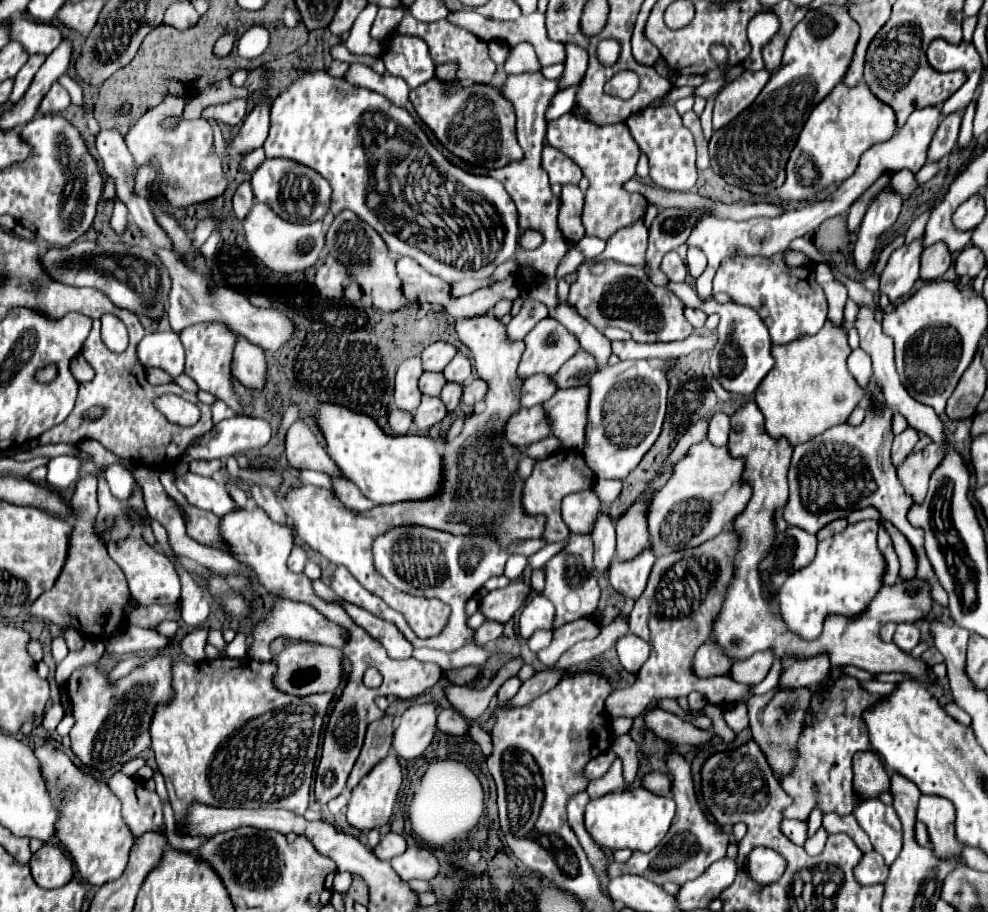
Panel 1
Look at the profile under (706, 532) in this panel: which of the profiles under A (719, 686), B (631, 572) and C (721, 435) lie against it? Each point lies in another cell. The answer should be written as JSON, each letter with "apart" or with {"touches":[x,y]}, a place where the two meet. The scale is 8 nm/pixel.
{"A":{"touches":[696,545]},"B":{"touches":[653,549]},"C":{"touches":[714,443]}}

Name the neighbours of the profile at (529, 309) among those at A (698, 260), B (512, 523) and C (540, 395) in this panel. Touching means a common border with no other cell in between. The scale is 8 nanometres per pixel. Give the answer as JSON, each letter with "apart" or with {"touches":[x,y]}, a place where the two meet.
{"A":"apart","B":{"touches":[509,337]},"C":"apart"}

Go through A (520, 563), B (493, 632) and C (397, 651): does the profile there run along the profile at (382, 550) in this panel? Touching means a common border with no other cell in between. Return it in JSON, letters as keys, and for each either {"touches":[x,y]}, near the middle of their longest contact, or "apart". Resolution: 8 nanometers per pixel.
{"A":{"touches":[509,556]},"B":{"touches":[473,637]},"C":{"touches":[383,619]}}

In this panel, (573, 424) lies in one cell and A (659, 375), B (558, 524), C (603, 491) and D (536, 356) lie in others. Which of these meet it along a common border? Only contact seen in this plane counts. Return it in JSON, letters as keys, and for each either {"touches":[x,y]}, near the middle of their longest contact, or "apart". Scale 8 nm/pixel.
{"A":{"touches":[587,415]},"B":{"touches":[571,449]},"C":"apart","D":"apart"}

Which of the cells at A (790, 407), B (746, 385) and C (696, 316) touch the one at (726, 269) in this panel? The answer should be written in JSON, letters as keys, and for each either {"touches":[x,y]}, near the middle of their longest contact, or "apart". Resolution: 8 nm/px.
{"A":{"touches":[800,336]},"B":{"touches":[758,316]},"C":"apart"}

